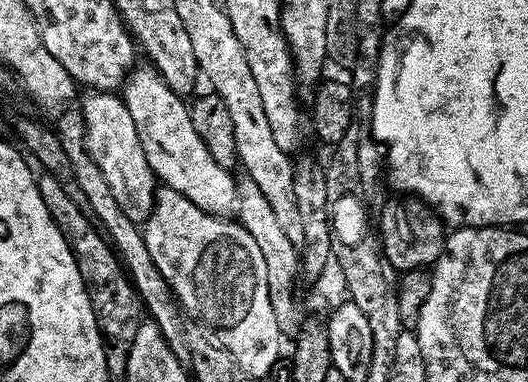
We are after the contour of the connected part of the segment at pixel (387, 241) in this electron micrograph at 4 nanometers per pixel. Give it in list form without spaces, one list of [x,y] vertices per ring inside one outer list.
[[[397,195],[394,201],[386,200],[380,206],[381,233],[379,248],[390,261],[393,270],[429,269],[443,255],[447,226],[427,202],[412,195]]]

